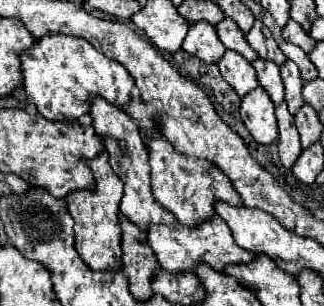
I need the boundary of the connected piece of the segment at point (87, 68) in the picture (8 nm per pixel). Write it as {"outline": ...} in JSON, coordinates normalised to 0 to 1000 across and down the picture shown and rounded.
{"outline":[[[154,114],[105,141],[86,180],[68,180],[74,297],[117,369],[148,395],[241,395],[278,363],[296,317],[327,324],[358,350],[383,350],[407,330],[414,252],[364,199],[327,193],[265,127]]]}

